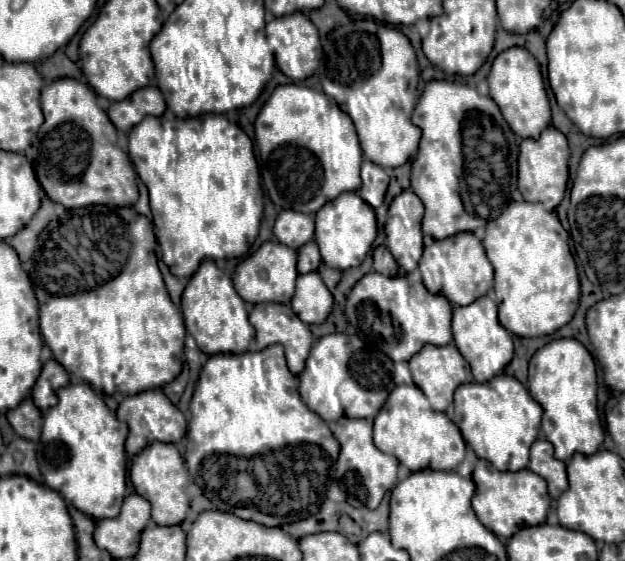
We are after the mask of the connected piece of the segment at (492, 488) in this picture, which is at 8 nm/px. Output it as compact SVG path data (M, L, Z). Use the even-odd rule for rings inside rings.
M479 458L473 468L473 482L475 482L473 510L477 518L487 530L501 536L503 540L511 538L511 534L515 534L521 526L535 526L545 522L551 500L547 494L547 482L543 482L539 474L527 468L517 472L501 472L495 470L487 460Z

